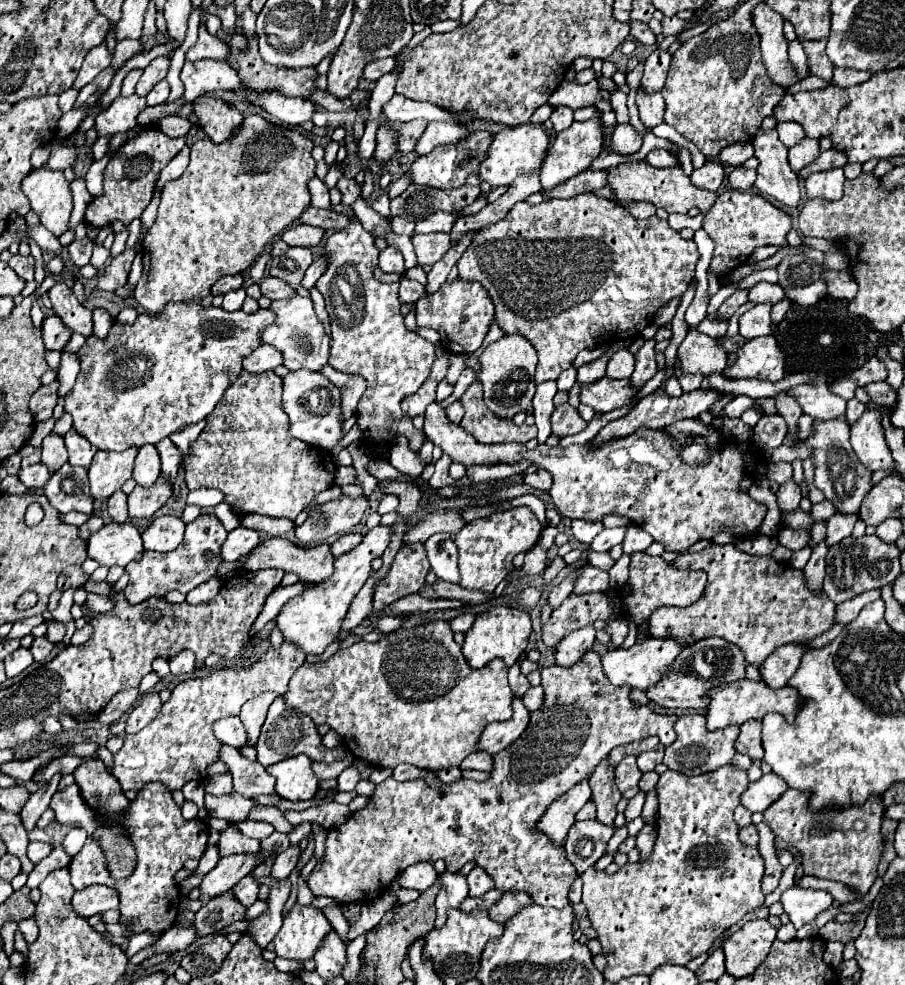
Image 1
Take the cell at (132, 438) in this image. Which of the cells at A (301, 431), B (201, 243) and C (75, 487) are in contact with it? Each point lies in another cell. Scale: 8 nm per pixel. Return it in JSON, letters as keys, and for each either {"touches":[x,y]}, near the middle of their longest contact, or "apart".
{"A":"apart","B":{"touches":[166,306]},"C":"apart"}

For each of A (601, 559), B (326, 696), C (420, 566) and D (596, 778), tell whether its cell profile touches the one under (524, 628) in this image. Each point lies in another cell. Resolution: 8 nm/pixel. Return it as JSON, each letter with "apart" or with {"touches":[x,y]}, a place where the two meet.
{"A":"apart","B":{"touches":[480,667]},"C":"apart","D":"apart"}

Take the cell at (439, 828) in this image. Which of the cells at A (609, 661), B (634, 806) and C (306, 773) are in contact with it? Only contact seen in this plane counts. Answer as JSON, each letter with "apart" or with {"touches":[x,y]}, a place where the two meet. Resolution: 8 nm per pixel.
{"A":{"touches":[610,680]},"B":"apart","C":"apart"}

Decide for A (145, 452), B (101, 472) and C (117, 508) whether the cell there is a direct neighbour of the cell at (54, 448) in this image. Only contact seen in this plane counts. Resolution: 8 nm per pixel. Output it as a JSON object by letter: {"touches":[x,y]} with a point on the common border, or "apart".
{"A":"apart","B":"apart","C":"apart"}

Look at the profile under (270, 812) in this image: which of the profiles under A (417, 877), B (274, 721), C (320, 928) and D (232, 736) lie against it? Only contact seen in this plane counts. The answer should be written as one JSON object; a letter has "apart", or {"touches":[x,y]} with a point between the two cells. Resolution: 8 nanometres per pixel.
{"A":"apart","B":"apart","C":"apart","D":"apart"}

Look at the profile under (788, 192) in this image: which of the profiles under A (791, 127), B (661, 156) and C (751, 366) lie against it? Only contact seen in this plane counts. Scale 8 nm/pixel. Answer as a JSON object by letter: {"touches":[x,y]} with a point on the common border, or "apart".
{"A":{"touches":[780,140]},"B":"apart","C":"apart"}

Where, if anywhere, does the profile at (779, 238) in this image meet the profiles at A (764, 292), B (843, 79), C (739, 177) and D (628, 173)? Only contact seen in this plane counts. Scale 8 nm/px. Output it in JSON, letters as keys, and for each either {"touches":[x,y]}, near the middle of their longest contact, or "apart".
{"A":"apart","B":"apart","C":{"touches":[740,190]},"D":{"touches":[712,205]}}

